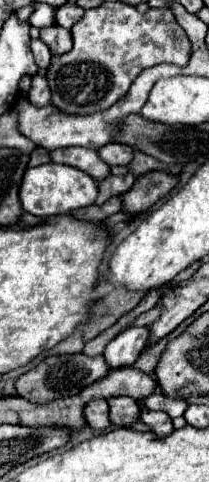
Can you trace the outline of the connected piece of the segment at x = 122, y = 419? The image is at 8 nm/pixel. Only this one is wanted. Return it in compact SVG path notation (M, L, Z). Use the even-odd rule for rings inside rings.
M115 396L115 398L107 398L107 404L109 404L111 422L119 426L131 426L133 422L139 420L139 406L133 398Z

